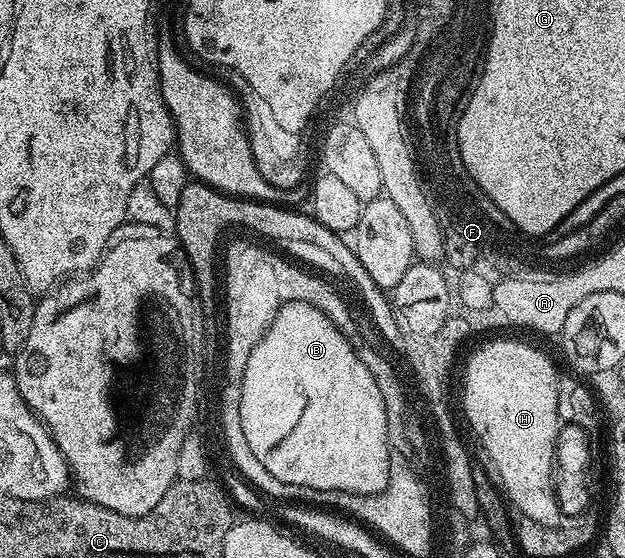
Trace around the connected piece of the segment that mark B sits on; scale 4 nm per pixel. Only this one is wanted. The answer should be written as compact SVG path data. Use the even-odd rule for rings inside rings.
M286 303L275 313L274 319L270 322L270 328L262 334L262 340L252 349L252 353L248 357L248 365L244 365L238 408L240 409L240 429L244 429L244 441L248 441L248 449L252 449L256 461L260 461L260 465L264 465L264 469L268 469L268 473L272 473L272 477L276 477L276 481L284 481L288 485L306 485L318 491L343 491L344 493L354 495L376 495L389 488L392 478L392 472L390 472L390 451L392 455L392 444L389 441L388 421L385 420L384 397L380 397L380 389L377 387L372 373L368 373L368 365L364 365L364 361L360 361L355 344L342 335L340 329L336 329L336 325L323 311L316 309L311 303Z

